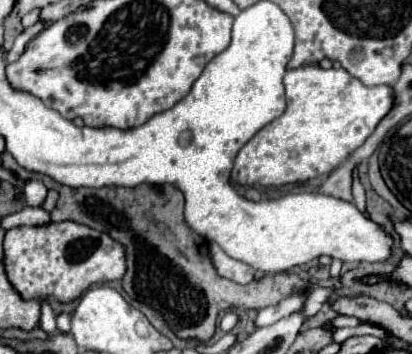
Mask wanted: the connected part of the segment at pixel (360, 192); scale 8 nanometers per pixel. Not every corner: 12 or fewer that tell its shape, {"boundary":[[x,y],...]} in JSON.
{"boundary":[[353,170],[353,200],[355,206],[369,216],[365,188]]}

